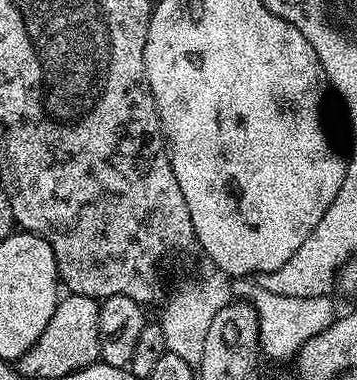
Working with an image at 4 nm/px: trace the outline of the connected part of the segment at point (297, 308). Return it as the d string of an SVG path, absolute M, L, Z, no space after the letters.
M249 276L236 277L231 284L232 293L237 297L249 298L256 314L255 325L260 330L262 353L269 359L294 359L303 344L312 336L322 334L337 317L337 311L330 295L323 297L278 296L268 292Z

